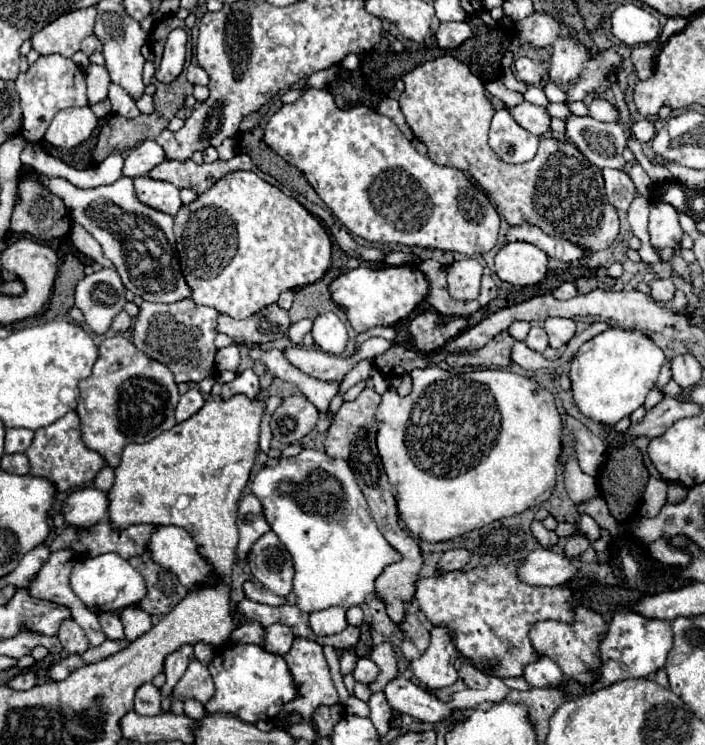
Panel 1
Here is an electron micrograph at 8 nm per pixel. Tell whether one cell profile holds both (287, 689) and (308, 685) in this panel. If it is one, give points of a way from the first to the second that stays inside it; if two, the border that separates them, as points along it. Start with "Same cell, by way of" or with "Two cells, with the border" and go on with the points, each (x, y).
Two cells, with the border (273, 721), (285, 704), (300, 698), (299, 685), (295, 682), (285, 657)

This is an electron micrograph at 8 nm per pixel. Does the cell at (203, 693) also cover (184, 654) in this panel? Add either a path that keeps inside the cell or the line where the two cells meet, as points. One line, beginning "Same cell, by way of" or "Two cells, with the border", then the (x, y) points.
Two cells, with the border (171, 701), (169, 696), (172, 689), (183, 677), (189, 664), (196, 659)

